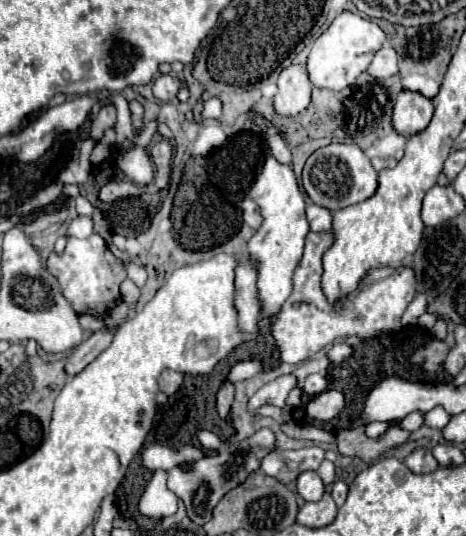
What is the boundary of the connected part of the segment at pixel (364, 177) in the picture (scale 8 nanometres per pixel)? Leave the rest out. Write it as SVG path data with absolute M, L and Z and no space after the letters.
M331 143L325 147L319 147L303 167L301 183L305 187L305 193L309 199L321 207L327 207L331 211L337 211L341 207L361 203L367 197L371 197L377 189L377 173L371 165L371 159L351 143Z

